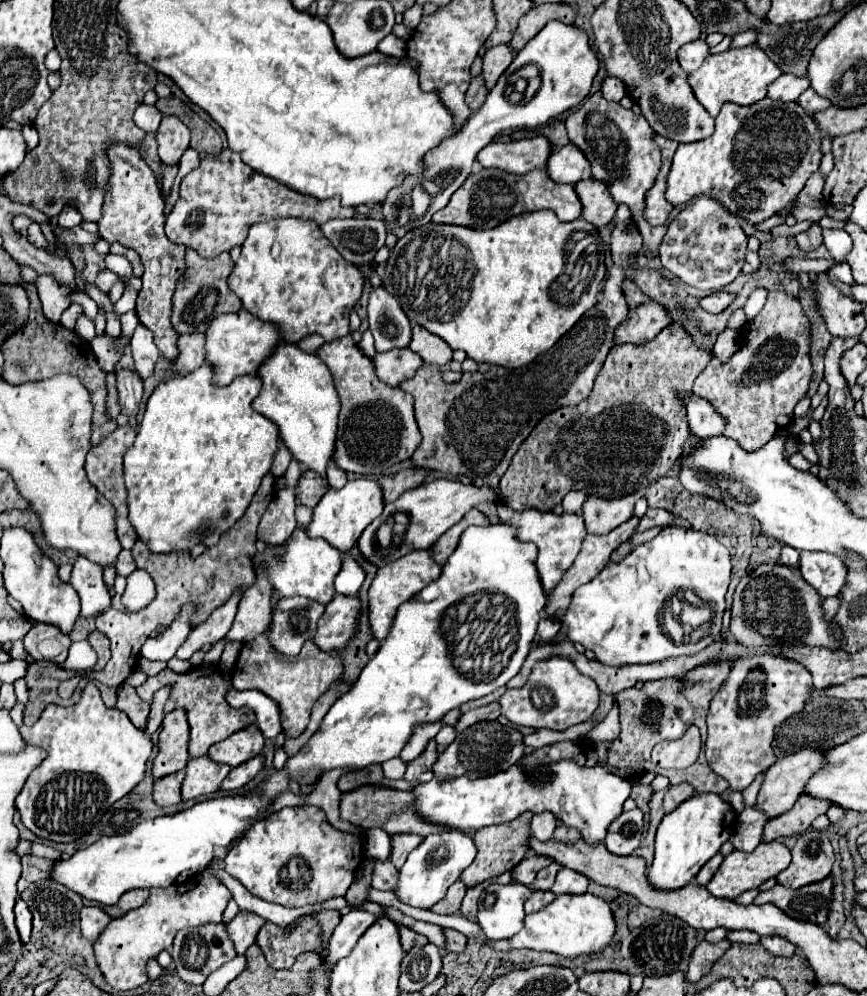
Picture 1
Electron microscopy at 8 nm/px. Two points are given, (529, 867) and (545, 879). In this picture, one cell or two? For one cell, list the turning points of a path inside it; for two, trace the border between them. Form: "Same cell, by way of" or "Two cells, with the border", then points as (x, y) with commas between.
Two cells, with the border (531, 887), (538, 872), (547, 868), (555, 861)

